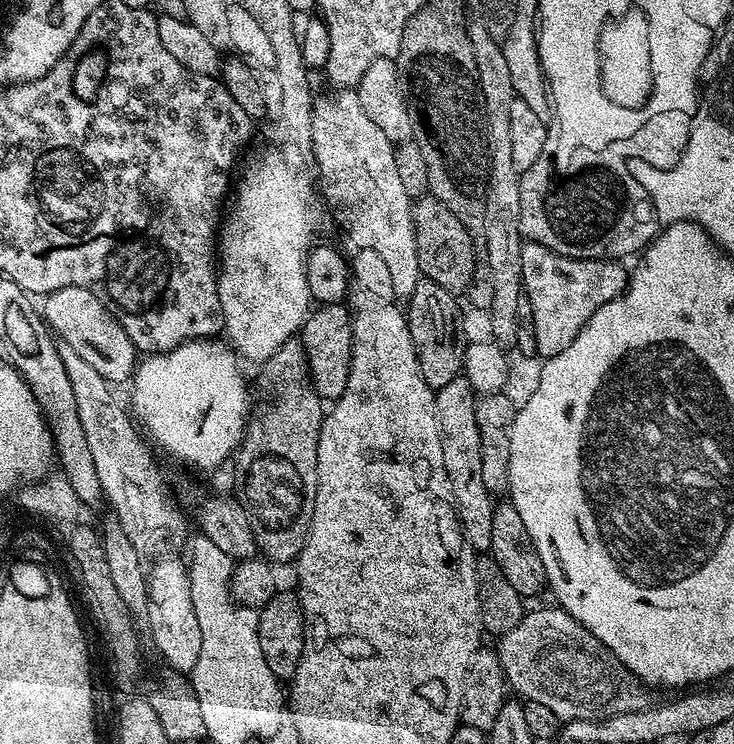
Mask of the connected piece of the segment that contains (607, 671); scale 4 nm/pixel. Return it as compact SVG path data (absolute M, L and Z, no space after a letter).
M559 606L536 608L525 611L523 618L514 626L514 630L499 637L494 651L502 662L504 678L509 689L525 701L541 703L549 710L554 710L560 721L569 720L605 720L614 714L630 714L634 710L649 707L649 689L615 654L606 647L582 622L578 622L566 609Z

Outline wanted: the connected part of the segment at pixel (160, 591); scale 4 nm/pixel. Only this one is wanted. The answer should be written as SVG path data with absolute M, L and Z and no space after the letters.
M178 558L159 559L148 572L148 610L146 621L150 636L168 662L171 671L189 675L201 656L202 630L199 629L197 614L194 613L193 598L187 565Z

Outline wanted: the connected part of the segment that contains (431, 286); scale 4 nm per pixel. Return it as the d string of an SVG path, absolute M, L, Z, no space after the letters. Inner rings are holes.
M421 278L416 283L412 295L407 297L406 315L410 338L418 358L422 378L435 390L446 386L455 376L461 375L464 366L464 320L460 317L457 297L451 292L442 290L438 282Z

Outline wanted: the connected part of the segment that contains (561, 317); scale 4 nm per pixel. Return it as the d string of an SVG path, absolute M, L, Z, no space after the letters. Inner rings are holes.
M525 240L522 246L522 282L524 295L530 298L530 310L534 310L534 343L536 343L536 356L547 358L562 354L574 338L578 338L580 331L590 322L590 318L606 302L618 298L628 287L630 279L629 269L624 269L623 263L616 260L579 260L558 254L546 246L533 240Z

